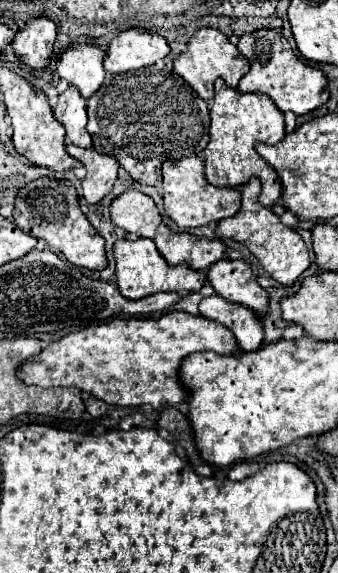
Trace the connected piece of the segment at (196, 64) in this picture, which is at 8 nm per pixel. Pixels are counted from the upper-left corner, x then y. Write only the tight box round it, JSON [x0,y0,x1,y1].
[174,28,250,100]

